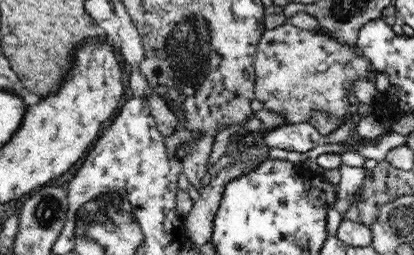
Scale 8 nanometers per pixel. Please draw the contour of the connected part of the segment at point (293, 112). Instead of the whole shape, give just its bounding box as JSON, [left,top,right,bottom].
[254,23,377,124]

